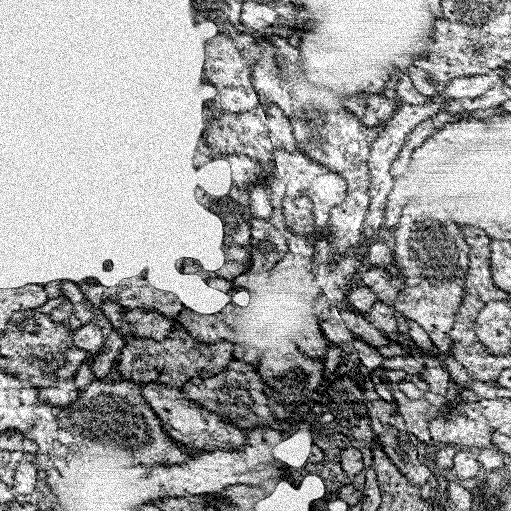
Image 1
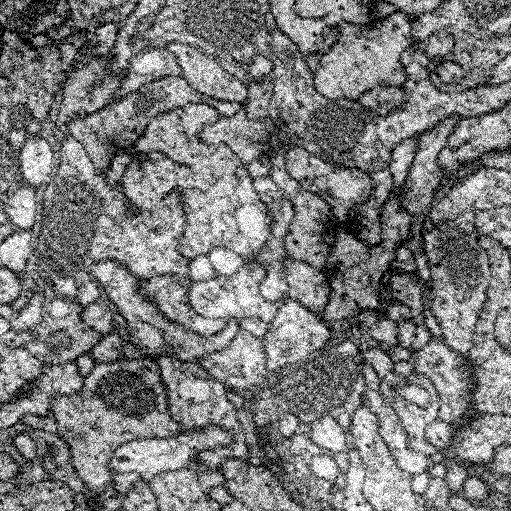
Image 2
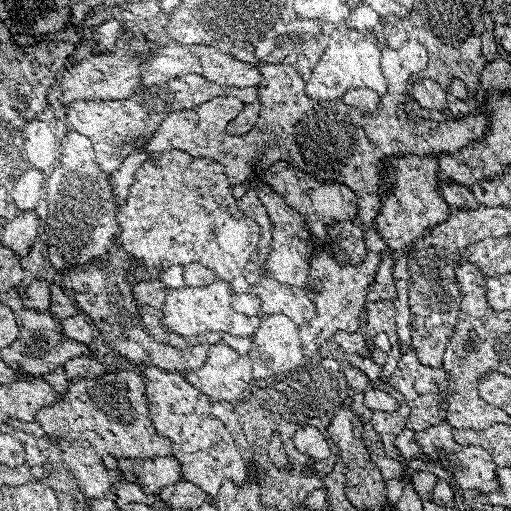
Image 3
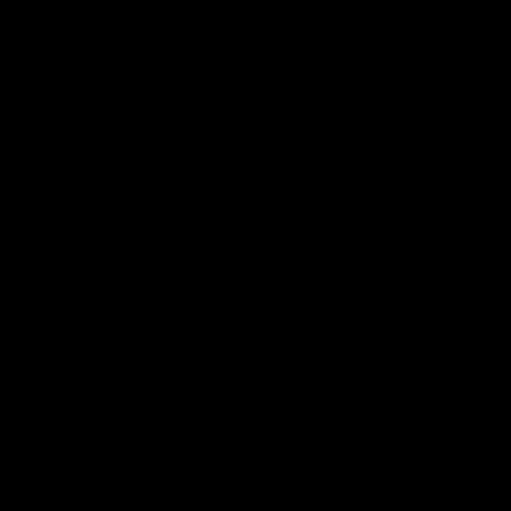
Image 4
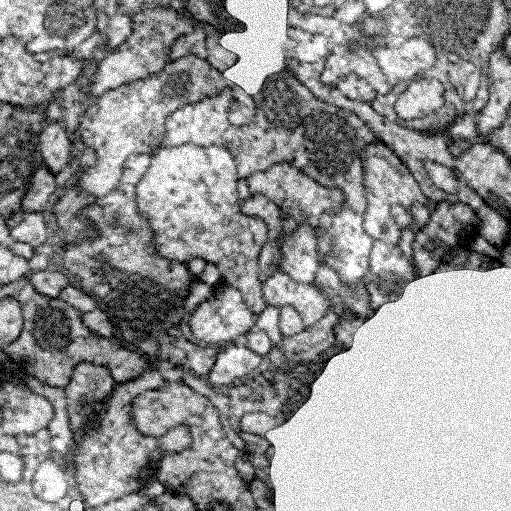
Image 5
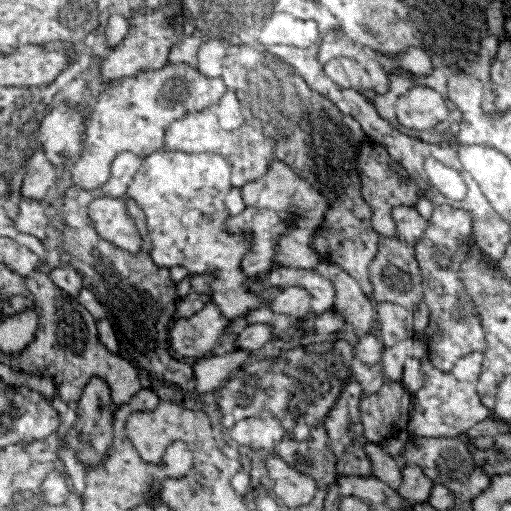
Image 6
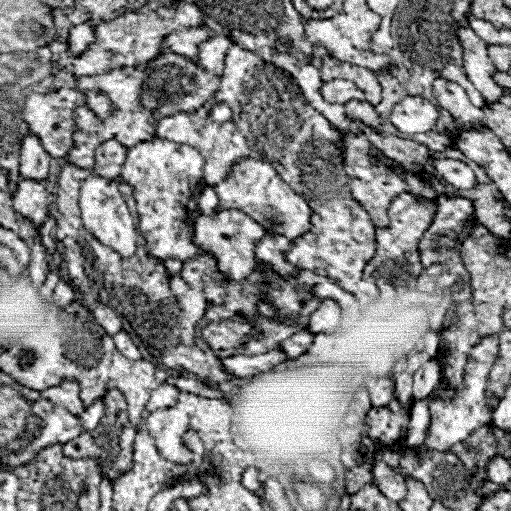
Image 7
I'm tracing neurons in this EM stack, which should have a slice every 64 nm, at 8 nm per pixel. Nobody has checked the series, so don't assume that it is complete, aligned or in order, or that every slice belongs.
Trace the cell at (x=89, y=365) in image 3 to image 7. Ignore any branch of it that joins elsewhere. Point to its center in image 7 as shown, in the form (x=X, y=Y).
(x=112, y=444)

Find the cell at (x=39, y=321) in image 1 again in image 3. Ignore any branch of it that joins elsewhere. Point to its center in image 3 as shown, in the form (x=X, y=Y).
(x=42, y=348)

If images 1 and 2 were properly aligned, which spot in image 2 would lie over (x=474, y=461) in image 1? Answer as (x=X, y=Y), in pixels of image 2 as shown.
(x=490, y=484)

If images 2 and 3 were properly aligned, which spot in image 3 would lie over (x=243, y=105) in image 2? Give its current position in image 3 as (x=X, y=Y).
(x=262, y=91)

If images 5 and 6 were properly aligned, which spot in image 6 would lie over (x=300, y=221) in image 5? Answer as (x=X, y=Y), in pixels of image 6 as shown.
(x=303, y=223)

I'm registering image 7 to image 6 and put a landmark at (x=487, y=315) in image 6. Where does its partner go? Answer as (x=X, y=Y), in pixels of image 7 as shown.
(x=479, y=291)

